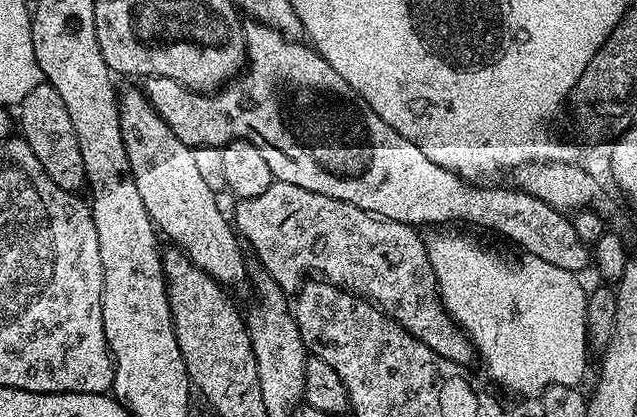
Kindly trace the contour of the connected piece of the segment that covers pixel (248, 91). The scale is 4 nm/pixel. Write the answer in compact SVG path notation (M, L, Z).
M255 22L244 24L244 34L248 42L246 71L211 94L192 92L174 82L174 78L149 76L143 81L142 91L162 122L166 122L166 126L170 126L170 130L174 130L174 134L178 134L189 148L223 148L232 140L245 140L262 153L262 158L266 158L273 181L290 182L290 186L302 186L302 190L350 202L350 206L358 206L358 210L403 224L421 226L465 220L468 224L501 232L527 255L542 258L542 262L550 262L550 266L562 266L562 270L577 274L589 267L589 245L578 238L565 213L554 210L554 206L542 202L542 198L520 191L519 187L480 188L484 186L463 180L457 172L438 166L438 162L430 162L417 144L402 138L398 130L382 122L382 118L378 118L378 114L374 114L368 103L349 86L346 78L342 78L342 74L338 74L338 70L334 70L334 66L330 66L330 62L307 43L299 44L299 39L289 38L283 32Z

